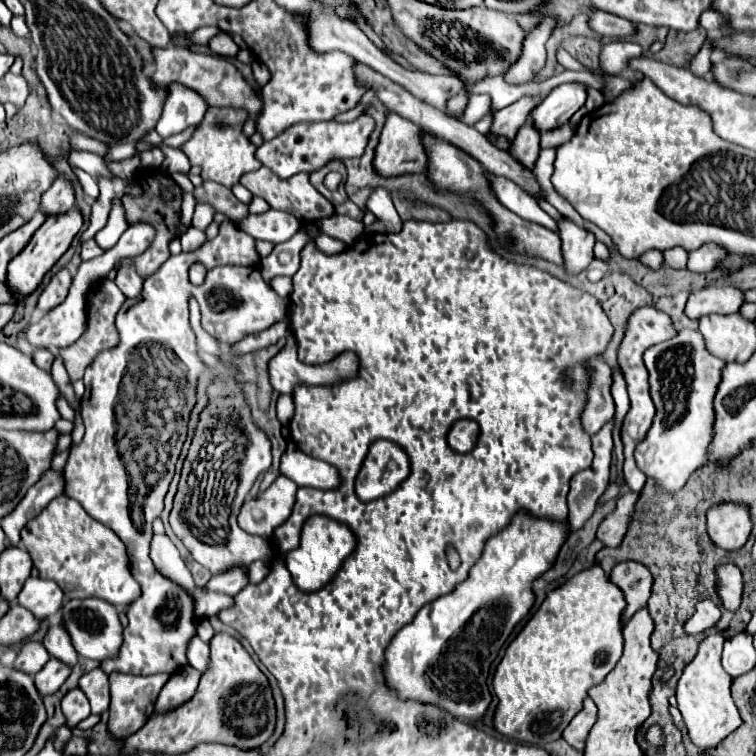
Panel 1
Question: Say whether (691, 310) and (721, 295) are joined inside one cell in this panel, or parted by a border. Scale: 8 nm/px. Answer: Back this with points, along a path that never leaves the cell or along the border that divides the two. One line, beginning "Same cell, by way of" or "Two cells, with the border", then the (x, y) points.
Same cell, by way of (706, 306)

